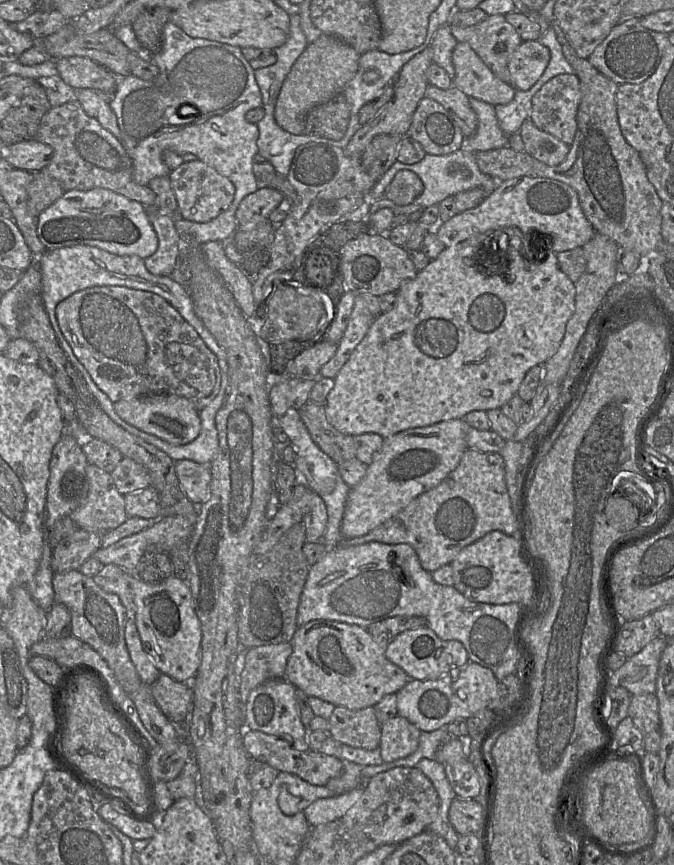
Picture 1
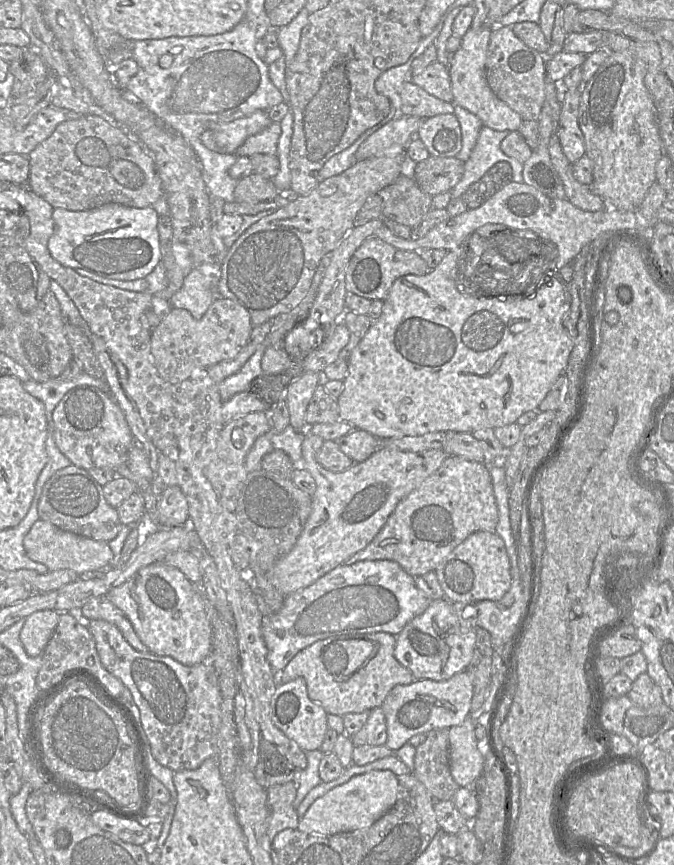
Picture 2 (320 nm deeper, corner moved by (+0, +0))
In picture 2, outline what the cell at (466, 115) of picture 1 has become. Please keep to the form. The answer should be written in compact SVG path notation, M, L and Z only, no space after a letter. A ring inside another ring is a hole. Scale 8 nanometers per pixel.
M407 79L401 88L401 115L419 118L433 117L439 114L453 114L455 103L445 102L427 93L424 89Z

